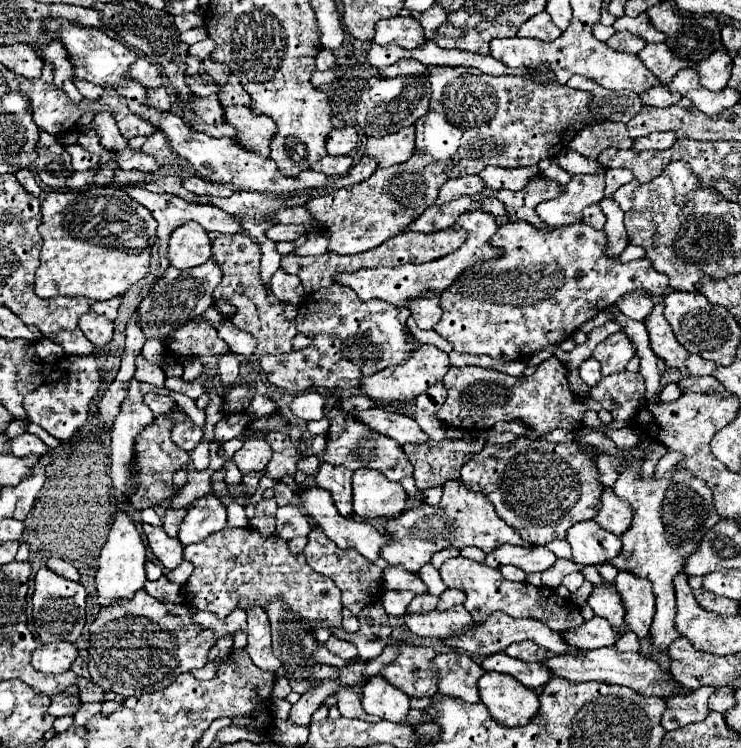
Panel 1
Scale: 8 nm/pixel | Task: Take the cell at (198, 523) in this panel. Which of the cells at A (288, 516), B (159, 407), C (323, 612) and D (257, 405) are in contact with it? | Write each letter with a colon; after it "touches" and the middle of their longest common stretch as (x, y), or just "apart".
A: apart
B: apart
C: touches (206, 537)
D: apart

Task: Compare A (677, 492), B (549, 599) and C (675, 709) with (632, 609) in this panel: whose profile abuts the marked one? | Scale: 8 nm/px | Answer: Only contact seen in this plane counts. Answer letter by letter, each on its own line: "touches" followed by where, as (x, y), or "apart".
A: touches (651, 589)
B: apart
C: apart

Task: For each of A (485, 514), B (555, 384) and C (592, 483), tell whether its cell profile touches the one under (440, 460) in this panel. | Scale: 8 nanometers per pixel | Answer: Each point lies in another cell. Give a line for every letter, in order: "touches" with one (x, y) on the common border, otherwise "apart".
A: touches (449, 479)
B: touches (476, 431)
C: touches (470, 459)

